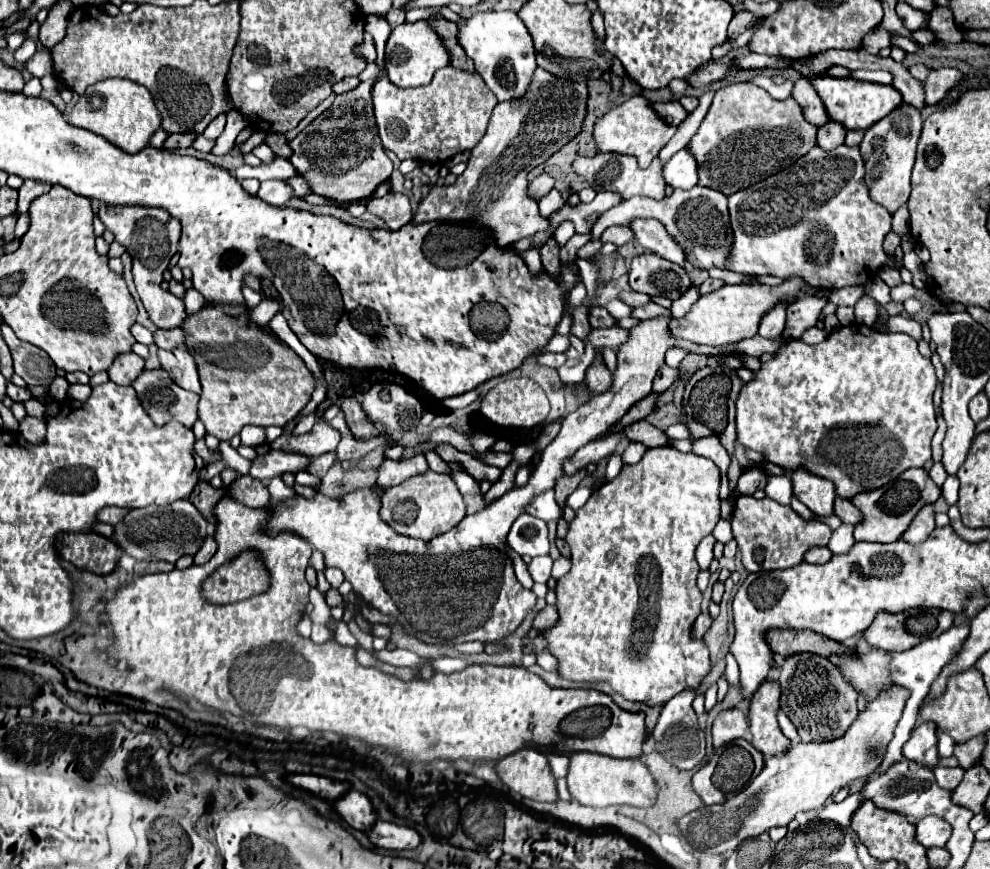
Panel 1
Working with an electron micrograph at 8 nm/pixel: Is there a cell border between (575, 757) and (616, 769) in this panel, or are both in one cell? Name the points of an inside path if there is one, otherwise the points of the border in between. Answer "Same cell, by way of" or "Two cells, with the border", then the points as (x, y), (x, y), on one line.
Same cell, by way of (594, 770)

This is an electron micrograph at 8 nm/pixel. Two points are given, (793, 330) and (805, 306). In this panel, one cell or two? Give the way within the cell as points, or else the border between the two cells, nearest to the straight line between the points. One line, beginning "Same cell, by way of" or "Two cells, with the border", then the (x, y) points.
Same cell, by way of (804, 323)

